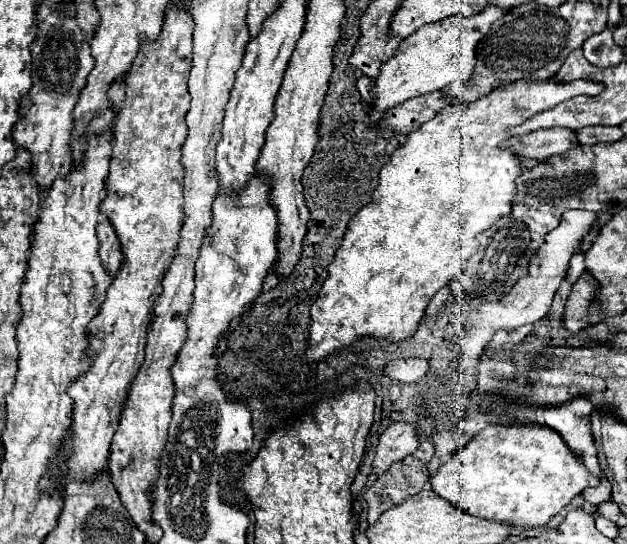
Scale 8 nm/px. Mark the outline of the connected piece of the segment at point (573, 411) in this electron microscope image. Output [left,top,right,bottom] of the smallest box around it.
[543,396,601,476]

